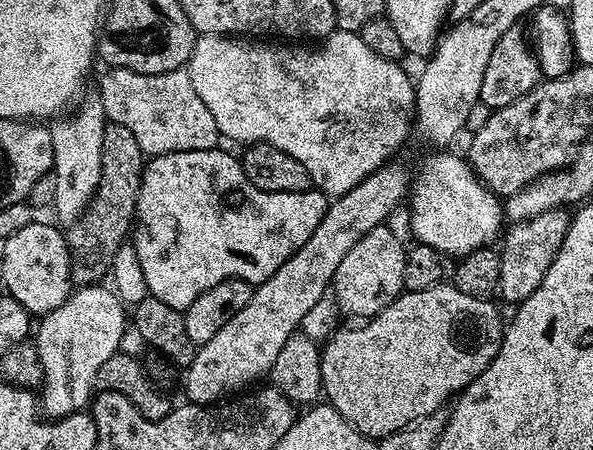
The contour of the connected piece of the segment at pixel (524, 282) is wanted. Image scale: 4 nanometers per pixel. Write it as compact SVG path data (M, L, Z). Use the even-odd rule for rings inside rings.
M552 209L544 214L536 215L527 222L517 222L507 227L503 235L504 247L499 247L500 271L498 272L498 284L496 285L499 297L504 297L511 304L519 304L526 301L542 284L542 276L554 264L554 256L562 248L562 240L568 231L570 218L563 209Z

